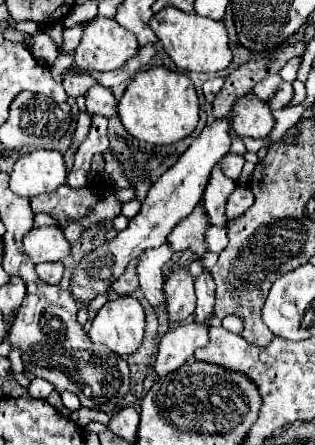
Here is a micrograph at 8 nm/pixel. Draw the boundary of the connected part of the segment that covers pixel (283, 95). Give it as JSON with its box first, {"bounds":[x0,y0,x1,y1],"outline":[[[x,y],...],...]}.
{"bounds":[268,82,294,110],"outline":[[[282,82],[282,84],[278,86],[274,98],[268,100],[268,106],[270,106],[272,110],[282,110],[282,108],[290,106],[292,98],[294,98],[294,88],[292,88],[292,84],[290,84],[290,82]]]}

